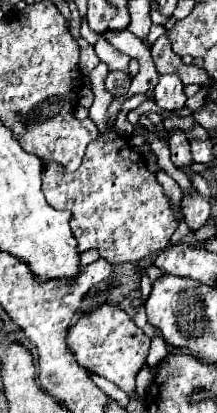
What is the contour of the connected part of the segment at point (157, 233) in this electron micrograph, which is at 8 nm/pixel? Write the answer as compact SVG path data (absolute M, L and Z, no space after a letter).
M106 131L100 133L90 147L86 147L86 155L82 159L82 165L74 171L62 171L58 163L46 163L44 173L42 173L42 191L50 203L58 209L72 209L72 233L78 241L78 251L88 251L88 249L98 249L100 255L108 263L134 263L146 257L154 257L160 251L164 251L170 243L170 237L178 227L174 211L168 205L168 199L164 191L160 189L160 183L156 181L156 175L146 167L144 157L130 147L126 137L120 137L116 131Z

